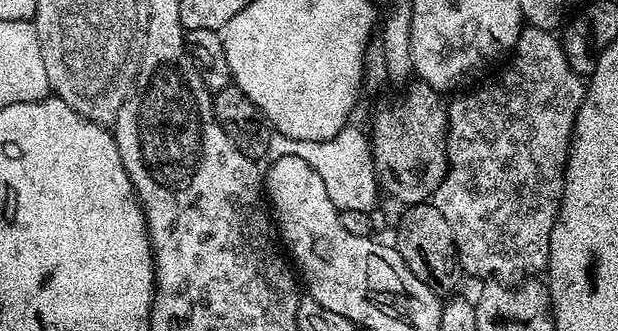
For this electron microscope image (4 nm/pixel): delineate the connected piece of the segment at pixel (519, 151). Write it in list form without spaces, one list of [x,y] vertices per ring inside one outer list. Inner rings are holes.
[[[522,27],[521,37],[511,53],[513,61],[509,69],[498,78],[494,84],[481,88],[478,92],[469,92],[458,100],[450,99],[447,107],[449,110],[449,134],[445,141],[445,148],[449,151],[449,168],[445,171],[443,182],[433,191],[431,203],[438,208],[440,214],[447,220],[454,236],[456,258],[462,273],[480,278],[507,278],[505,276],[521,276],[524,272],[544,273],[549,267],[549,243],[551,230],[557,220],[557,211],[561,208],[561,195],[565,185],[565,167],[569,157],[569,143],[573,141],[573,127],[577,121],[577,112],[585,100],[586,81],[578,76],[565,57],[561,48],[561,41],[548,28]]]

